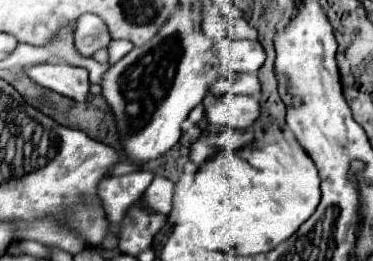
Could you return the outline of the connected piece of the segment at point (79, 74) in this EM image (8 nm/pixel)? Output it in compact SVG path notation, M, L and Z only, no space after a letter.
M39 63L27 67L25 73L31 81L75 101L85 101L89 93L87 71L81 67L71 67L67 63Z

